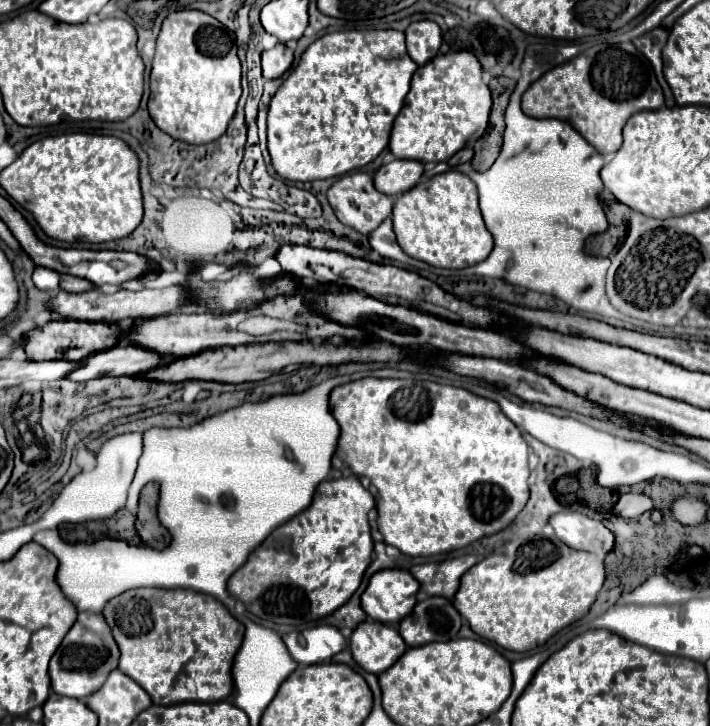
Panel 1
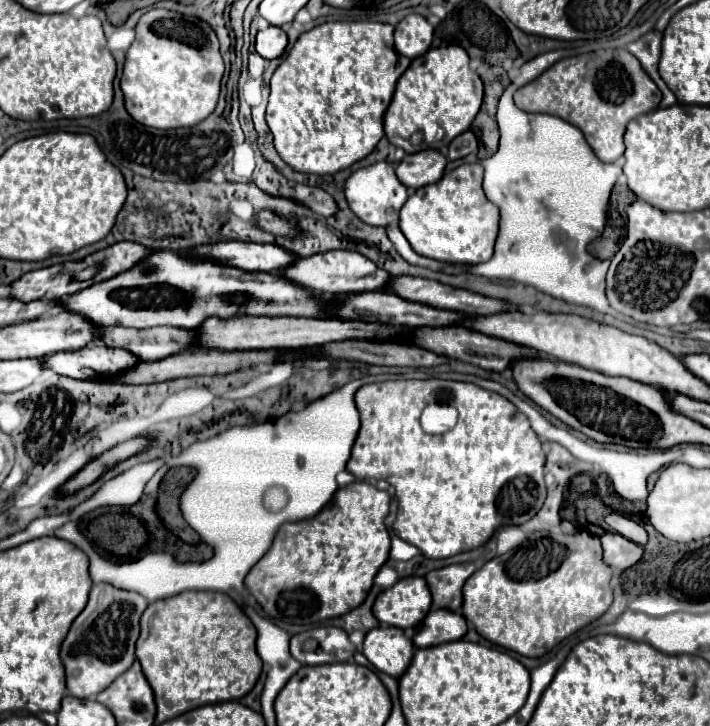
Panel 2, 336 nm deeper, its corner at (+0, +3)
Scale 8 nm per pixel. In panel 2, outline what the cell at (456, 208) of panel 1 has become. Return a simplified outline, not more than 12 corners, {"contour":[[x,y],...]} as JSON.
{"contour":[[480,164],[406,200],[400,230],[448,264],[492,258],[500,216]]}

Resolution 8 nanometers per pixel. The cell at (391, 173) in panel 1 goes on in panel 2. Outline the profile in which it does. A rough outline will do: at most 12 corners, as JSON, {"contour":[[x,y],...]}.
{"contour":[[438,150],[406,154],[396,176],[408,188],[436,182],[446,166]]}

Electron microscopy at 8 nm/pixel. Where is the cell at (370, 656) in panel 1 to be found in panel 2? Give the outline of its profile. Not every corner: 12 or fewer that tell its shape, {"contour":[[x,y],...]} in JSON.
{"contour":[[378,626],[362,654],[374,668],[398,678],[414,646],[404,630]]}

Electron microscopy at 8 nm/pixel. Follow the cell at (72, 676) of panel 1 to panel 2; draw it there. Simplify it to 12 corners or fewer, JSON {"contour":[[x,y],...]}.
{"contour":[[92,586],[60,648],[92,698],[132,666],[140,594]]}

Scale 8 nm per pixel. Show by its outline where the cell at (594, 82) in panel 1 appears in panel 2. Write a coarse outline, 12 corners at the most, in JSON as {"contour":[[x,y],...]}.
{"contour":[[624,48],[562,58],[514,94],[602,162],[662,92]]}

